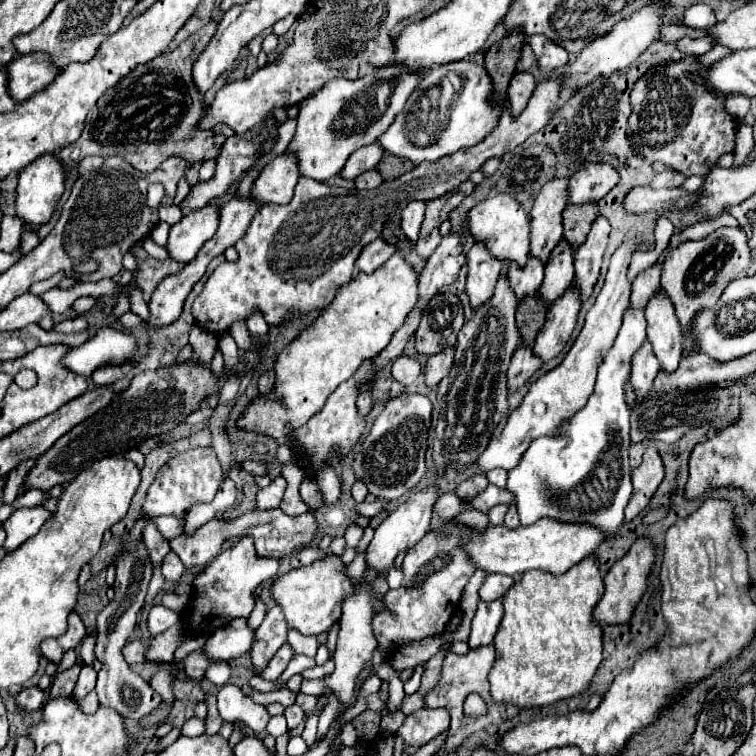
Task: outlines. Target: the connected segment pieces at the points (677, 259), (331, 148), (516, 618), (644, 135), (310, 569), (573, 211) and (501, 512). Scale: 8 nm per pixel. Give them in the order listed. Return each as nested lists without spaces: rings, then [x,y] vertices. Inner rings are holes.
[[[722,227],[702,241],[680,243],[664,263],[662,287],[668,291],[674,303],[676,317],[682,329],[682,349],[696,351],[696,339],[692,335],[692,321],[700,309],[710,309],[716,305],[730,281],[740,277],[750,265],[750,247],[746,233],[740,227]]]
[[[394,65],[382,67],[372,75],[356,81],[336,79],[324,89],[312,93],[300,103],[296,135],[288,145],[288,153],[296,157],[302,177],[326,181],[338,175],[352,151],[376,143],[378,137],[388,129],[388,123],[404,109],[410,93],[418,87],[424,73],[404,73]]]
[[[588,555],[562,575],[540,571],[522,573],[520,579],[502,597],[504,617],[494,637],[496,661],[488,675],[494,701],[514,703],[518,707],[546,707],[588,689],[602,661],[602,629],[592,621],[592,609],[604,593],[596,555]]]
[[[696,57],[650,69],[632,89],[634,111],[630,115],[632,141],[646,161],[662,161],[674,171],[690,175],[706,175],[722,153],[734,151],[736,123],[724,111],[726,97],[712,97],[704,85],[696,85],[684,77],[684,69],[702,69]]]
[[[328,555],[322,561],[314,561],[308,567],[298,567],[278,577],[272,583],[272,597],[280,605],[290,629],[302,635],[320,635],[340,617],[344,597],[352,593],[352,581],[344,575],[344,563],[336,555]]]
[[[566,205],[564,209],[564,241],[576,249],[588,237],[588,231],[596,219],[596,205]]]
[[[508,503],[506,505],[496,505],[496,507],[492,507],[490,509],[490,513],[488,513],[488,517],[490,517],[490,523],[492,525],[502,525],[504,523],[504,515],[506,515],[506,511],[508,511]]]

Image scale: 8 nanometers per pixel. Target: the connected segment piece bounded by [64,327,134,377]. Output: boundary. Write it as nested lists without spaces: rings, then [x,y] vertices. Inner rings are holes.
[[[102,327],[96,337],[80,347],[72,347],[64,357],[74,373],[90,377],[104,363],[124,363],[134,355],[134,339],[118,329]]]

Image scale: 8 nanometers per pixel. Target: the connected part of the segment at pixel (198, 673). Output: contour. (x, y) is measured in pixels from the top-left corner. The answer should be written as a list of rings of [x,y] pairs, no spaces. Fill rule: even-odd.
[[[200,651],[190,653],[190,655],[182,661],[182,667],[186,669],[186,675],[188,675],[192,681],[204,679],[204,673],[206,673],[206,667],[208,667],[208,665],[210,665],[210,661],[204,661],[204,657],[200,657]]]

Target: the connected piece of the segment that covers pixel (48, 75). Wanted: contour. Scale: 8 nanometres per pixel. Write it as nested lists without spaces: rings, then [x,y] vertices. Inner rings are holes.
[[[44,53],[20,55],[6,65],[8,71],[8,93],[14,101],[24,101],[30,93],[38,93],[60,73],[54,65],[48,65]]]

